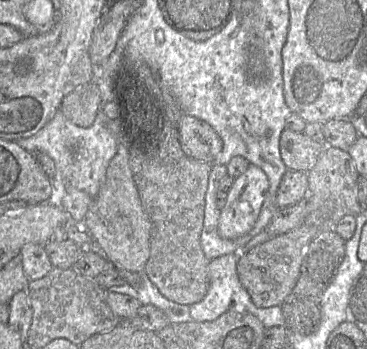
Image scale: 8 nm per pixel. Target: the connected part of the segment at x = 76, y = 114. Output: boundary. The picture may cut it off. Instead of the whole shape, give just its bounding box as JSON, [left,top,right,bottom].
[60,82,100,127]

